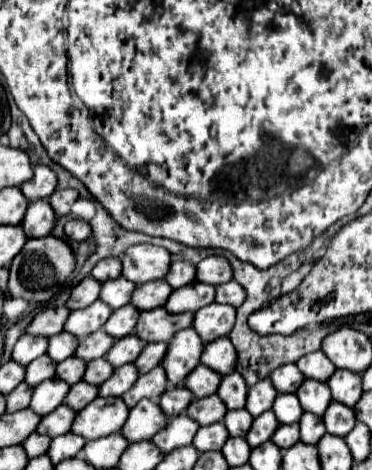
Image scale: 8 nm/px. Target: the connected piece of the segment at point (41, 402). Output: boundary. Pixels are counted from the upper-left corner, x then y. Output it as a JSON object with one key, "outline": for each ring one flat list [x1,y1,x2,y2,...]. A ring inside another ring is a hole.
{"outline":[[48,379,48,381,40,383,38,387,34,387,30,409,44,417,44,415,52,413,56,407,60,407,64,403,68,391,70,391,70,385,66,381]]}

